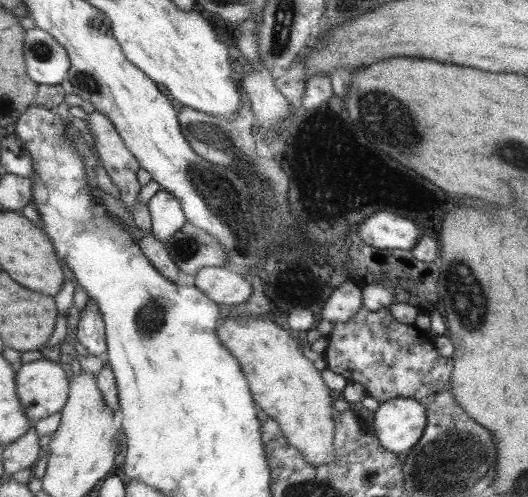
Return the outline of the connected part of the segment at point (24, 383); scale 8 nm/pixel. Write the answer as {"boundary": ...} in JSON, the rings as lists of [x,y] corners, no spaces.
{"boundary":[[[44,359],[18,366],[16,389],[26,417],[37,422],[40,419],[46,419],[46,417],[50,417],[52,414],[61,412],[69,396],[70,376],[68,368],[59,361],[52,362]]]}

